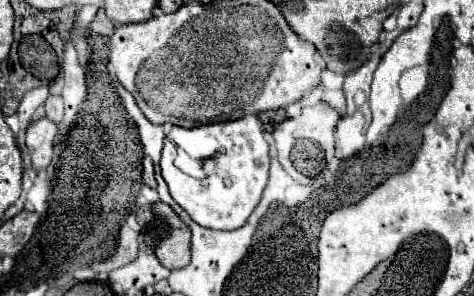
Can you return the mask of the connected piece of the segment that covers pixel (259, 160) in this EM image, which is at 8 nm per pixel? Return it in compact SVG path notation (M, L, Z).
M256 115L194 129L172 127L166 135L162 177L168 183L170 195L198 225L208 229L230 231L242 227L262 197L268 169L268 143Z

